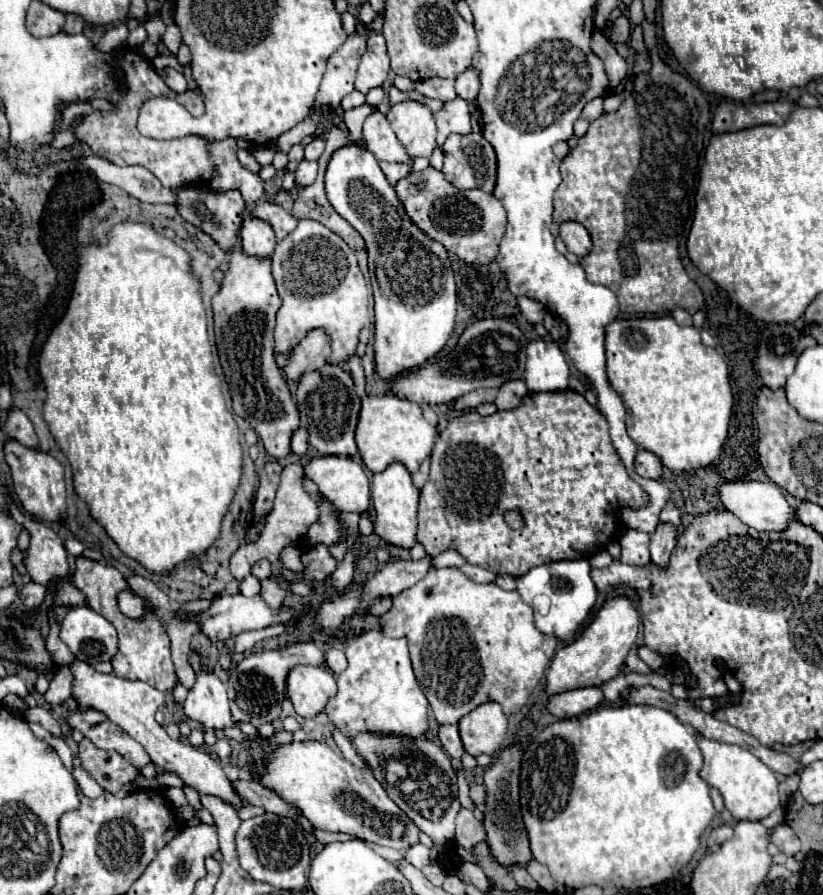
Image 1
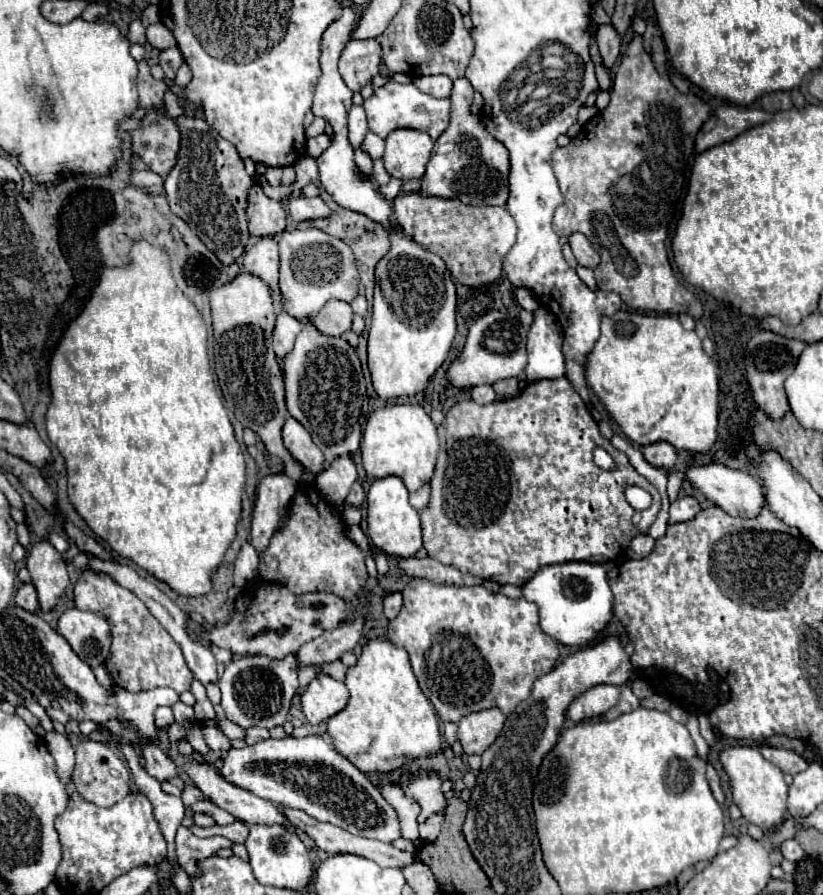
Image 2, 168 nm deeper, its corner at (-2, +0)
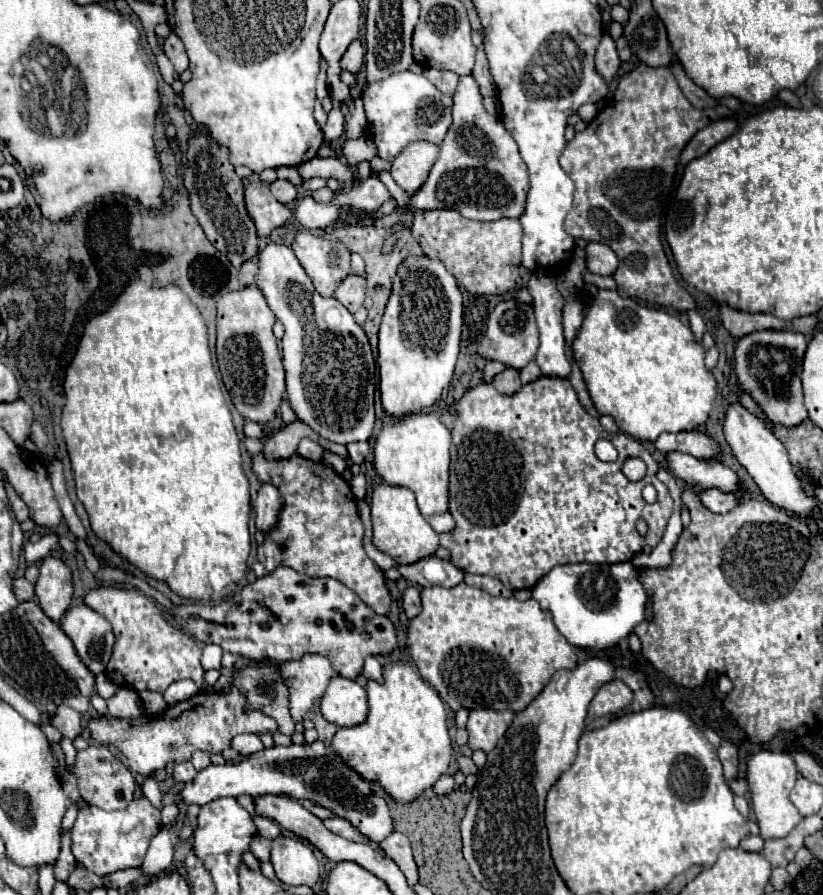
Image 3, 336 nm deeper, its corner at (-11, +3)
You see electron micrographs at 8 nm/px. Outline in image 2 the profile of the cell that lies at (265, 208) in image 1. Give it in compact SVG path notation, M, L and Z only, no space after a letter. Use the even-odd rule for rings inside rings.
M258 185L250 189L248 197L248 219L250 219L250 235L280 235L286 229L286 209L280 201L274 201L262 193Z

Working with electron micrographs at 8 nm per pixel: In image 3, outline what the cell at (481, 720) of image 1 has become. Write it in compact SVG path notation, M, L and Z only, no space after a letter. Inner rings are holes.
M479 708L469 712L469 722L467 722L467 732L469 732L469 748L471 750L485 750L491 752L495 748L497 740L507 732L511 720L513 720L511 710L491 710L491 708Z

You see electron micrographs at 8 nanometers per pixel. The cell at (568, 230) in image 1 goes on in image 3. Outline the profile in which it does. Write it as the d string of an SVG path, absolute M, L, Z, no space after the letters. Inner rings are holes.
M589 242L585 252L587 252L587 270L593 272L593 274L611 276L619 266L619 260L617 260L615 252L611 248L607 248L605 244Z

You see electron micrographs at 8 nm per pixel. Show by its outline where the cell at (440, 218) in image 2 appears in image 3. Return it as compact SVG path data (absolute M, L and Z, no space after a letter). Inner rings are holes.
M425 210L413 218L413 238L421 244L425 256L439 260L449 274L455 276L457 286L471 294L507 294L517 286L521 266L521 224L513 218L495 222L475 222L459 216L455 210Z

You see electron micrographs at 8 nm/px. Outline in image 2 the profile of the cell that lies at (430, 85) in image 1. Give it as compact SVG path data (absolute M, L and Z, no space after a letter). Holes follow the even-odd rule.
M430 75L430 77L416 77L414 85L432 95L432 97L450 97L452 93L452 79L446 75Z

